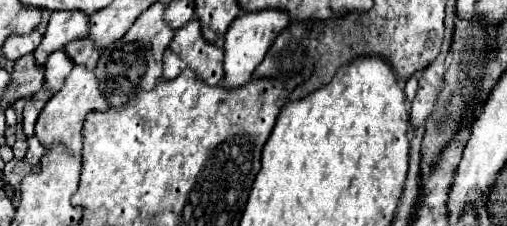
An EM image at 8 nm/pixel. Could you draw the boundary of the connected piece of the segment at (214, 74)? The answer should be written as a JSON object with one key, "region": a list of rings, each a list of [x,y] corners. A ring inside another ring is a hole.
{"region":[[[193,18],[175,32],[169,50],[165,50],[163,78],[175,78],[181,74],[181,70],[191,68],[197,70],[205,82],[221,84],[225,78],[223,56],[223,48],[213,42],[205,42],[201,24],[197,18]]]}

